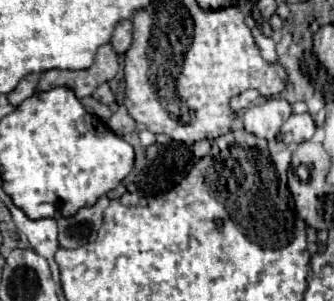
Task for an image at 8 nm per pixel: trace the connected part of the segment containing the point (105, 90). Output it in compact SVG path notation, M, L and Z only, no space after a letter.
M101 84L101 86L93 92L93 98L99 100L99 102L103 102L103 104L111 104L111 102L115 100L115 96L113 96L109 84Z

